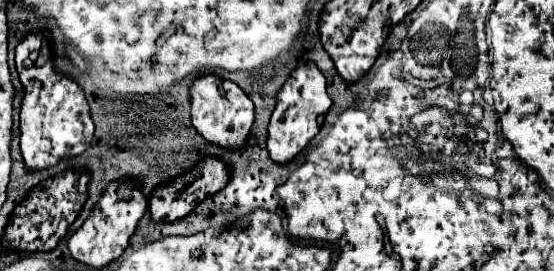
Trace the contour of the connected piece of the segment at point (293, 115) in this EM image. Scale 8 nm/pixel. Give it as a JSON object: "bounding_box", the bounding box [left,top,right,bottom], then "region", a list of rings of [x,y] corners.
{"bounding_box":[267,61,331,163],"region":[[[307,61],[305,65],[297,67],[281,87],[277,95],[277,107],[271,115],[269,139],[267,139],[267,149],[271,159],[277,163],[287,163],[301,149],[305,149],[307,143],[319,133],[329,107],[331,99],[327,95],[327,81],[325,75],[319,71],[319,67],[313,61]]]}

